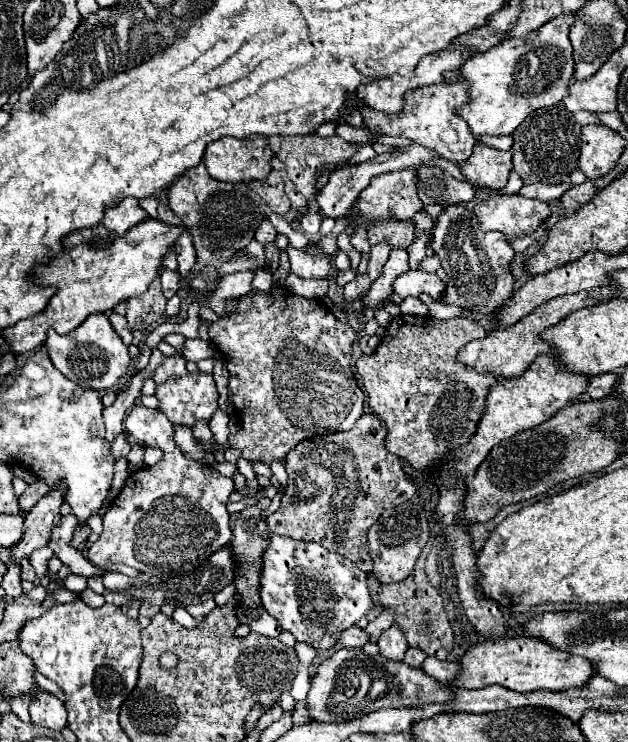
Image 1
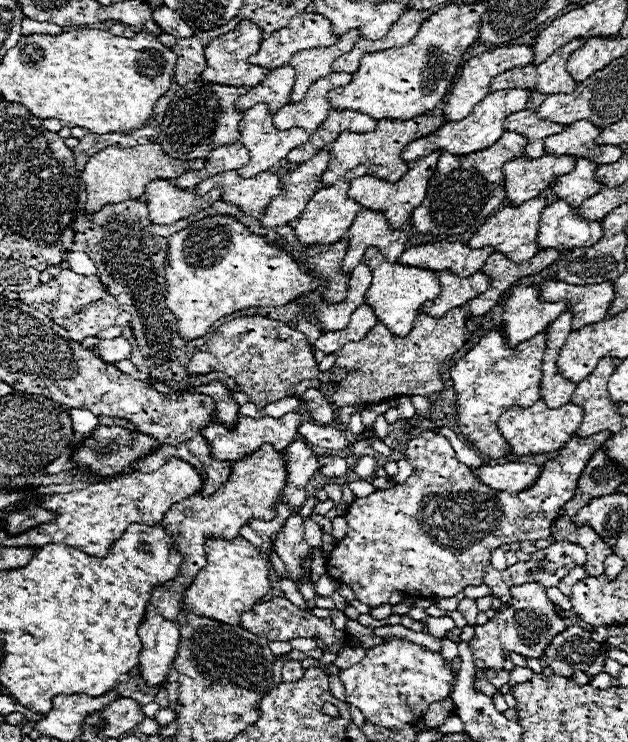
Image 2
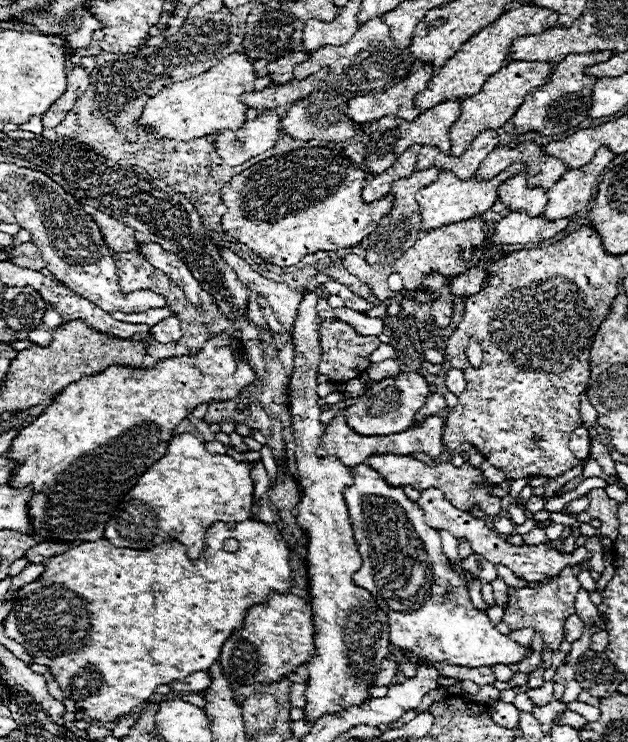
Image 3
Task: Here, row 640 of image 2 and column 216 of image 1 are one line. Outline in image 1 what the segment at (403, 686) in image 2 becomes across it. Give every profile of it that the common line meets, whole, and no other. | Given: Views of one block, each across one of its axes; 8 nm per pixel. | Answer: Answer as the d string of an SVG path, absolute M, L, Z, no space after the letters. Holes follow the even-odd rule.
M196 372L196 374L186 374L178 378L168 378L162 384L156 384L154 396L158 398L156 410L162 412L174 426L186 426L194 428L196 422L210 422L212 414L218 410L218 390L212 374L206 372Z

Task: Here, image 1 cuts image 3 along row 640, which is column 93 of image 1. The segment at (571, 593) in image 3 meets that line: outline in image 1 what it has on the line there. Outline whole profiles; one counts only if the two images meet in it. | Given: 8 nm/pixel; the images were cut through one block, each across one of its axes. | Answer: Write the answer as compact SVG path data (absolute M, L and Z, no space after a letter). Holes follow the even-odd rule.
M134 404L124 420L124 428L130 436L138 438L146 446L160 448L164 452L162 460L150 468L140 468L136 474L130 474L124 490L116 496L108 512L104 514L104 530L100 538L88 550L88 558L96 566L106 564L126 564L140 572L150 572L156 576L168 576L178 572L190 572L196 566L204 564L216 550L226 546L232 538L230 530L230 514L226 512L228 496L236 490L234 480L222 476L218 470L202 466L200 462L192 462L182 456L182 452L174 444L174 428L164 414L158 410L146 408L142 404Z

